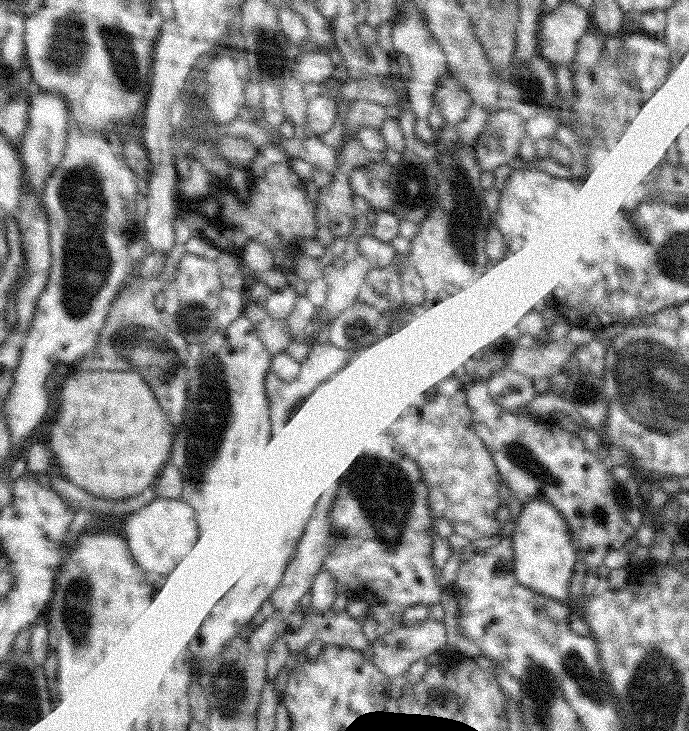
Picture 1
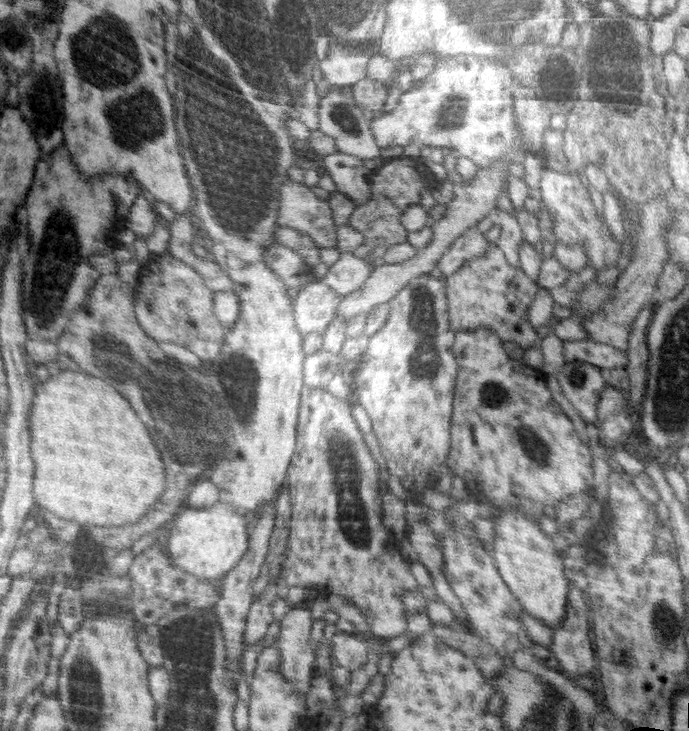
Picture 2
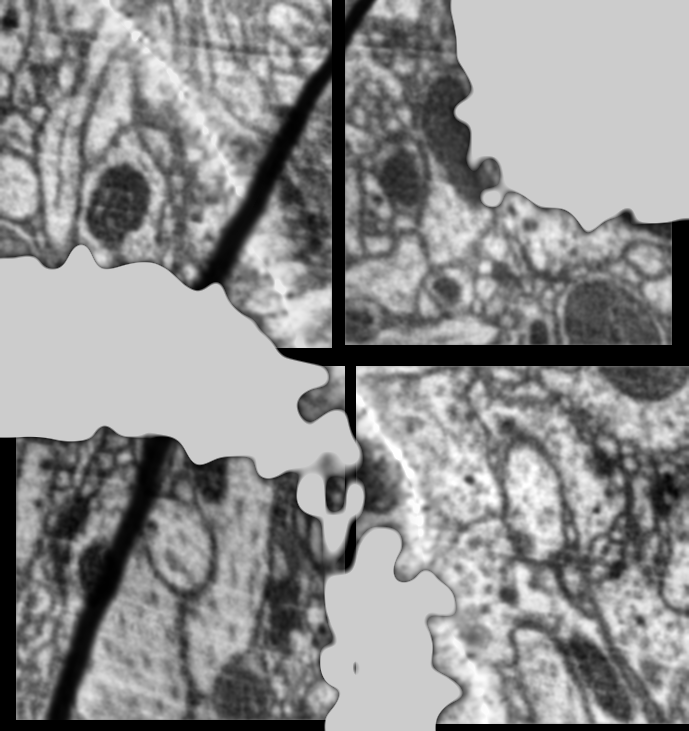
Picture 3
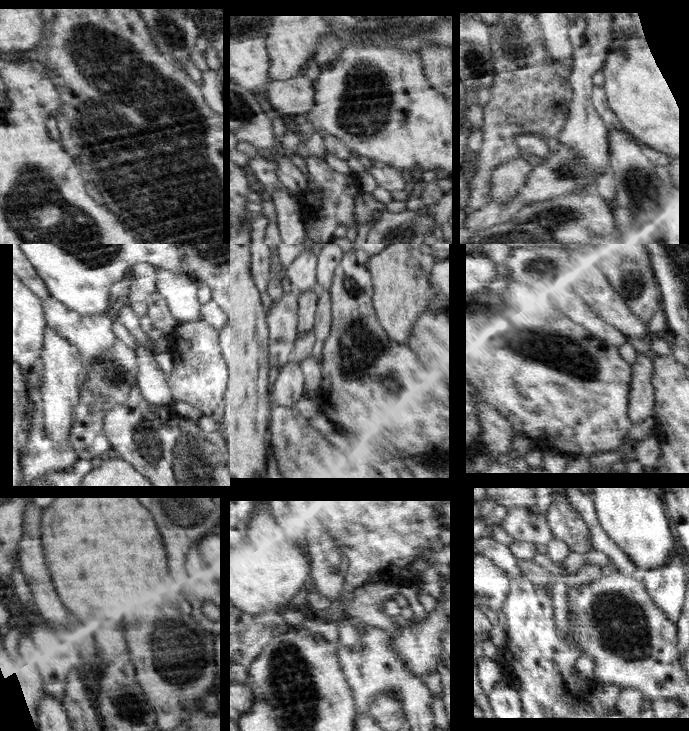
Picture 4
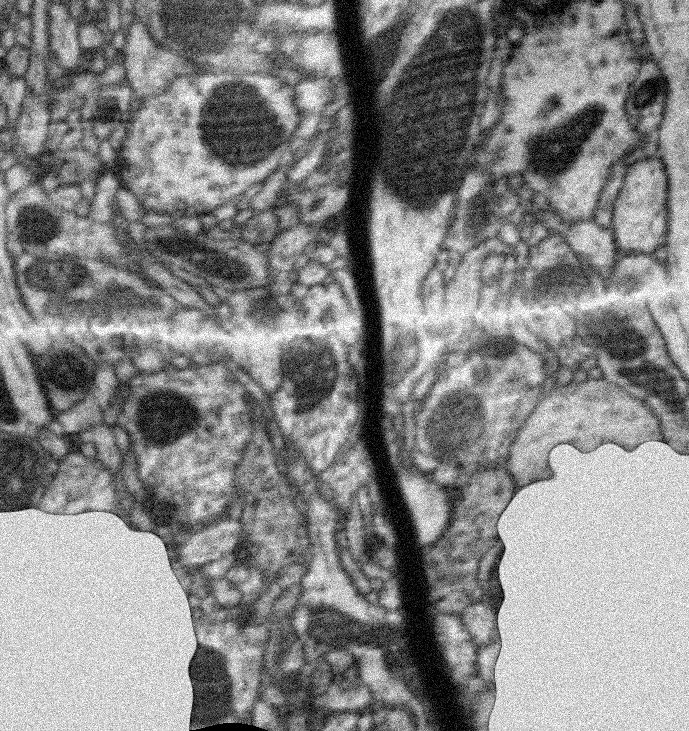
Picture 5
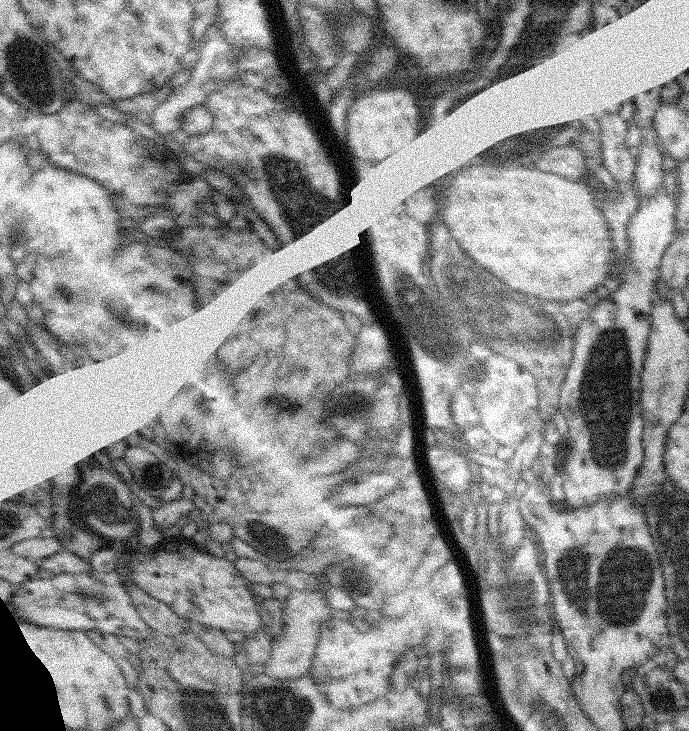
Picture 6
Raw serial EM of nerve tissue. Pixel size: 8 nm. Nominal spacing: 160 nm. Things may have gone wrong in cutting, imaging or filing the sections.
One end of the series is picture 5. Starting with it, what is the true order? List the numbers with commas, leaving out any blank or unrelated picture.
5, 4, 2, 6, 1, 3

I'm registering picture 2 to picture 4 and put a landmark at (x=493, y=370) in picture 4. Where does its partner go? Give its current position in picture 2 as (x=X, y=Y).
(x=469, y=406)

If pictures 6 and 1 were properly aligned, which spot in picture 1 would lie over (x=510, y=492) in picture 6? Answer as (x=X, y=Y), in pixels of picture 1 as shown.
(x=199, y=202)

